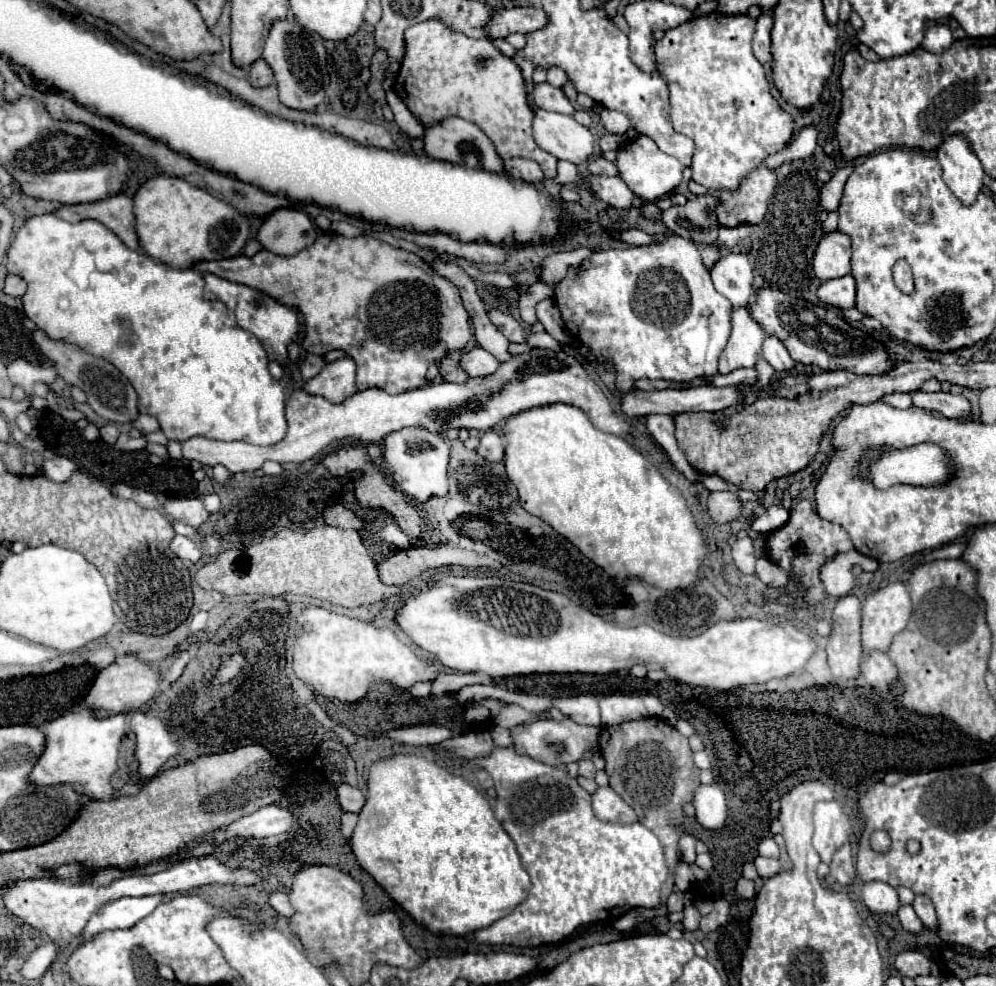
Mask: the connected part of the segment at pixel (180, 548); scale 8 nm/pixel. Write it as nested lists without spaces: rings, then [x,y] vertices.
[[[175,535],[175,537],[171,539],[171,551],[173,551],[179,559],[183,559],[183,561],[193,561],[193,563],[203,557],[201,547],[199,547],[195,541],[191,541],[189,537],[185,537],[185,535]]]

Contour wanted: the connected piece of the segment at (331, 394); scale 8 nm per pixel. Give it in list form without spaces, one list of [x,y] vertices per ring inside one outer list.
[[[343,357],[325,365],[325,369],[309,379],[303,387],[307,393],[321,395],[331,403],[343,403],[351,395],[357,393],[355,387],[355,361],[351,357]]]

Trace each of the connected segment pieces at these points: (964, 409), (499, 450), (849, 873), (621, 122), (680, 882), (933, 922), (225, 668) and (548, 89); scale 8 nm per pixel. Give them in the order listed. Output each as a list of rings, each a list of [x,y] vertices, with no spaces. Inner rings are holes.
[[[915,391],[911,393],[911,399],[913,399],[913,405],[921,407],[921,409],[929,409],[929,411],[937,411],[945,417],[961,417],[961,415],[967,415],[967,417],[973,417],[971,415],[971,407],[969,407],[969,401],[965,397],[957,397],[957,395],[951,395],[951,393],[925,393],[925,391]]]
[[[487,431],[481,435],[481,443],[477,447],[477,453],[481,457],[485,457],[487,461],[495,463],[495,461],[503,461],[505,457],[505,441],[501,435],[497,435],[495,431]]]
[[[843,845],[831,861],[831,875],[837,879],[841,885],[851,885],[855,879],[855,865],[851,859],[851,845]]]
[[[603,109],[601,111],[601,123],[609,133],[617,133],[617,135],[625,133],[631,127],[631,121],[623,113],[613,111],[613,109]]]
[[[679,863],[679,865],[675,867],[673,875],[675,875],[675,885],[677,885],[677,889],[679,889],[679,891],[689,889],[689,885],[695,881],[693,871],[691,871],[691,867],[689,867],[687,863]]]
[[[915,895],[913,909],[915,909],[917,917],[923,921],[925,927],[929,927],[931,931],[937,929],[937,915],[935,915],[933,903],[931,903],[931,899],[927,895]]]
[[[237,653],[237,655],[233,655],[233,657],[229,657],[229,659],[223,661],[221,669],[219,669],[217,675],[215,675],[215,681],[217,681],[217,683],[227,683],[227,681],[231,681],[233,677],[237,677],[237,675],[241,673],[243,667],[245,667],[245,655],[243,655],[243,653]]]
[[[547,81],[533,85],[533,101],[539,109],[545,109],[545,111],[563,111],[567,115],[573,115],[575,111],[571,101],[565,97],[563,89],[557,89]]]

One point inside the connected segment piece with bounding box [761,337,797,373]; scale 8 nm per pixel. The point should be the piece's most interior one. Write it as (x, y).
(773, 351)

